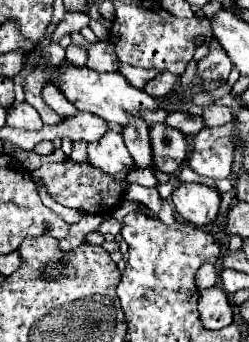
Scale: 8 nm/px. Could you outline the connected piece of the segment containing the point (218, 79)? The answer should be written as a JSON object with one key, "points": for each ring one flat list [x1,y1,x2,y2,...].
{"points":[[210,39,210,53,202,61,198,61,198,75,204,83,222,83,228,79,232,71,232,63,222,51,222,45,216,39]]}

